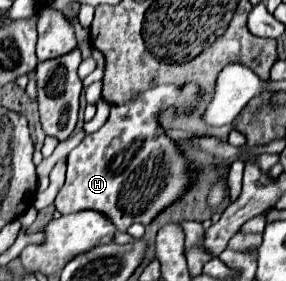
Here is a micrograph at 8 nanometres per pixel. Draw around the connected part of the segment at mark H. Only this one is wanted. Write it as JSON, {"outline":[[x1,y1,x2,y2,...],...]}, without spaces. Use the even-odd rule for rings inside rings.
{"outline":[[163,84,149,88,137,96,133,96,125,104,111,106,107,122,91,136,85,136,83,142,69,154,69,166,67,166,67,180,61,188,61,194,55,198,55,208,61,214,73,214,81,210,97,210,103,216,107,216,119,230,127,230,133,222,149,224,155,216,159,216,167,206,177,202,191,186,191,160,183,158,183,152,165,134,165,128,159,122,159,116,165,110,173,110,175,114,191,114,195,104,199,102,201,88,197,84]]}

